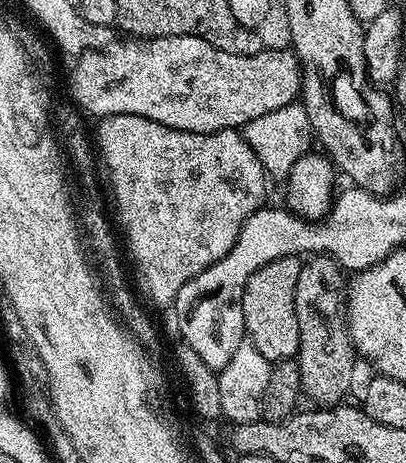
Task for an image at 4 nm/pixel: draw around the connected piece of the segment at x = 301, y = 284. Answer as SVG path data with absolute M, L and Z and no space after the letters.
M325 253L307 258L296 280L296 321L300 325L296 362L303 392L311 395L318 405L341 404L354 383L356 352L346 327L347 286L348 279L343 267Z

